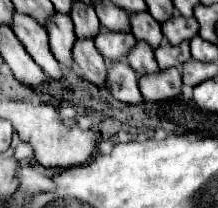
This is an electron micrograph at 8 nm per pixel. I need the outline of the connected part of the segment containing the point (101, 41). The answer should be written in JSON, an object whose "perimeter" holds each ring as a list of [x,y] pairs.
{"perimeter":[[[105,28],[99,32],[99,36],[95,38],[95,46],[101,52],[101,56],[107,62],[119,62],[121,58],[125,58],[133,48],[135,48],[137,40],[133,34],[125,34],[125,32],[107,32]]]}

